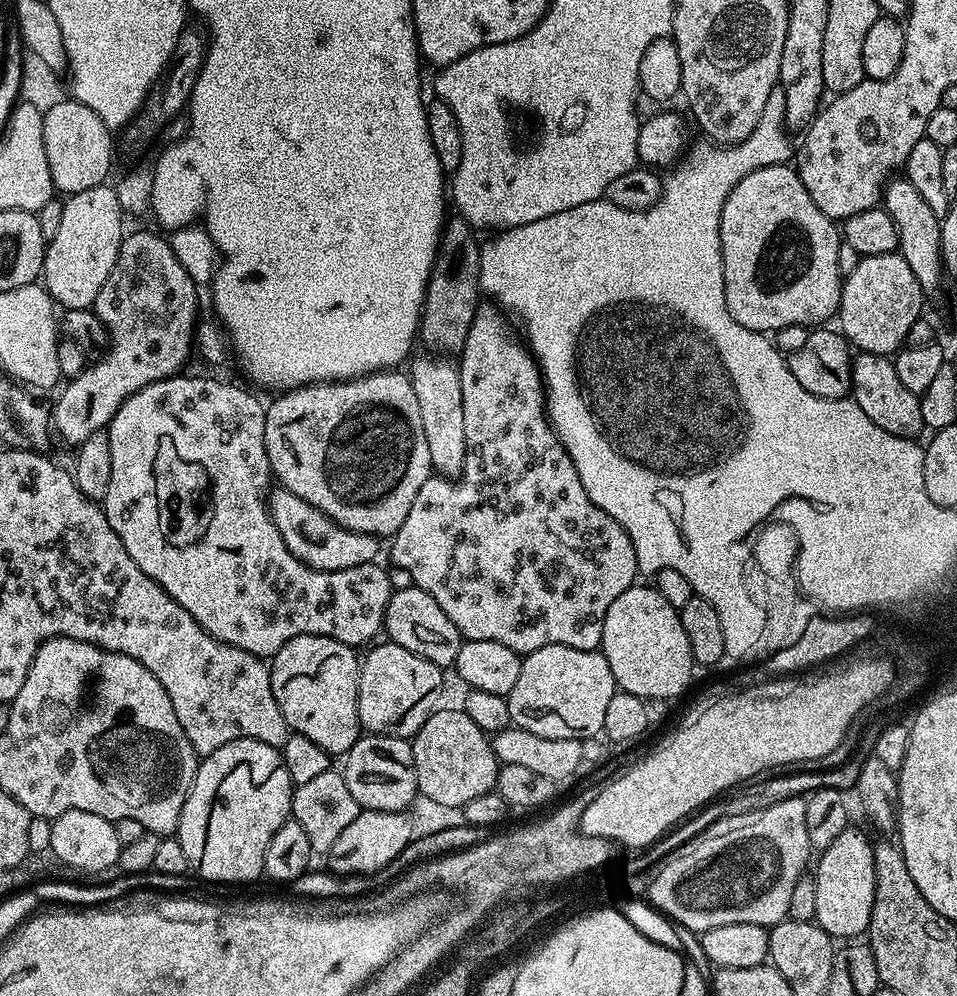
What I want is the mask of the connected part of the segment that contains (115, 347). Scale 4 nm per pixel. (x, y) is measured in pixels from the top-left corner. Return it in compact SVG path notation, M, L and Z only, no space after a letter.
M129 231L120 241L118 258L114 270L106 278L98 294L94 311L108 331L108 350L91 366L85 367L82 374L59 389L60 397L50 408L52 426L57 437L60 436L71 446L79 446L90 438L90 434L105 431L108 423L114 418L118 406L138 390L150 386L159 380L177 375L180 368L194 352L194 337L198 327L196 320L196 292L198 286L186 274L186 266L178 262L171 243L156 232Z

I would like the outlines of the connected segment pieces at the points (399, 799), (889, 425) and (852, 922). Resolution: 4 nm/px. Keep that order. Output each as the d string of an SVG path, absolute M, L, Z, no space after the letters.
M376 733L361 735L349 752L345 753L342 763L344 765L342 765L341 772L346 786L349 787L354 800L365 811L374 809L379 812L401 812L409 809L414 798L417 799L418 786L417 774L413 766L413 750L411 743L405 737L378 735Z
M860 352L852 361L852 391L851 399L874 422L874 426L882 426L890 434L898 434L909 438L919 437L919 432L925 431L922 422L922 406L917 393L906 390L898 378L898 370L894 370L892 360L887 356Z
M856 826L838 834L815 861L814 875L818 891L814 893L815 923L833 938L860 938L867 933L875 902L875 866L873 841L868 841Z

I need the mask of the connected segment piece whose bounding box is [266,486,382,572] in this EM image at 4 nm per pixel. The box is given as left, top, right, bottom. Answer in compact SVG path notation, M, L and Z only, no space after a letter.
M276 486L267 497L268 512L272 515L274 526L282 534L282 542L302 563L309 564L323 572L334 570L350 570L350 566L371 564L380 552L381 537L362 534L354 530L346 530L338 522L334 522L322 510L310 506L310 502L302 502L298 494L290 494L290 490Z

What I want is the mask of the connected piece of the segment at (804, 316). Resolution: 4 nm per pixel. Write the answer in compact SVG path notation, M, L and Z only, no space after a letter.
M771 164L746 174L730 190L730 198L720 215L720 249L724 263L724 293L730 318L746 330L774 334L782 326L820 326L840 311L842 277L838 266L838 250L842 243L837 225L818 206L802 186L795 167Z

